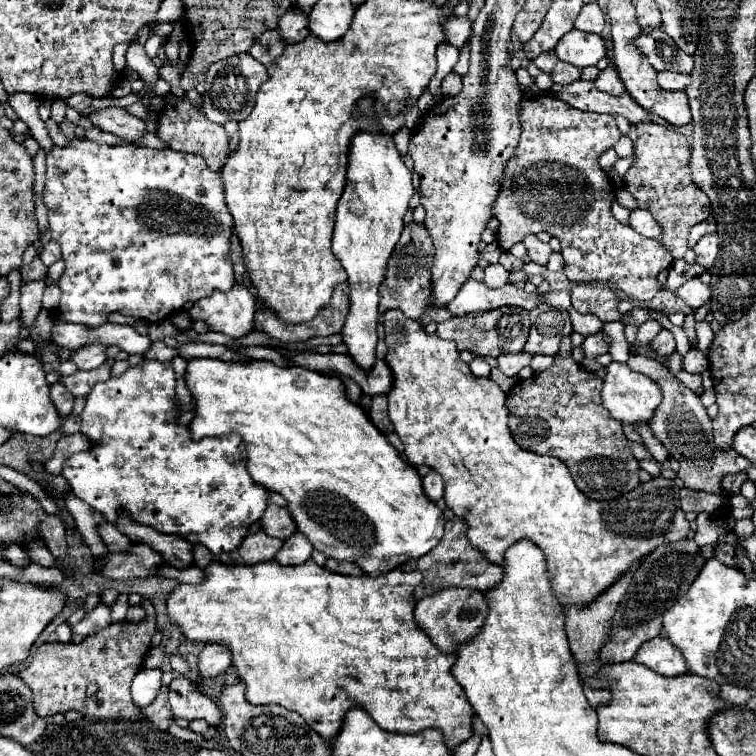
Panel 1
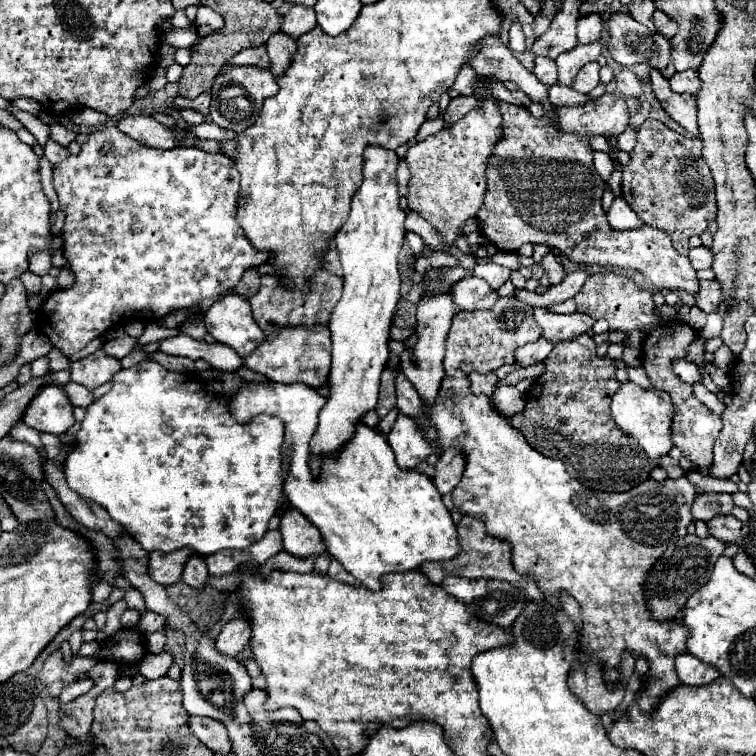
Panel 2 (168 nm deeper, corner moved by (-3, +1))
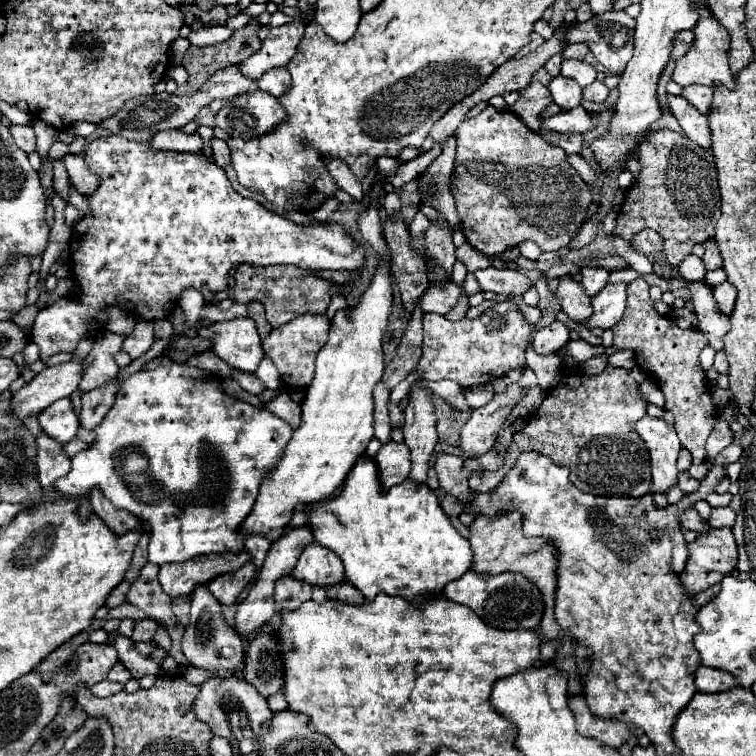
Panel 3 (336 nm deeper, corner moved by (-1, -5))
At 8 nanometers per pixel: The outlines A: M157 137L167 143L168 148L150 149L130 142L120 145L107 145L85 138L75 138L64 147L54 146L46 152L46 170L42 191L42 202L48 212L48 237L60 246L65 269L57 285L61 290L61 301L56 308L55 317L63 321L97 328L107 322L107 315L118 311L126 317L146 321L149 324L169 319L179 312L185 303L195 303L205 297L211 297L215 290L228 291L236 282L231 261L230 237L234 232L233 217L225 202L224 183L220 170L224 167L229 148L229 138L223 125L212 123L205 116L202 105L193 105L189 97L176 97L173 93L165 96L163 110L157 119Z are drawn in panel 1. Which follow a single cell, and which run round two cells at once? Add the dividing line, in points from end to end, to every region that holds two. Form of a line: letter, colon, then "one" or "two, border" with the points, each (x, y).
A: two, border (168, 148), (198, 154), (210, 169), (219, 172)

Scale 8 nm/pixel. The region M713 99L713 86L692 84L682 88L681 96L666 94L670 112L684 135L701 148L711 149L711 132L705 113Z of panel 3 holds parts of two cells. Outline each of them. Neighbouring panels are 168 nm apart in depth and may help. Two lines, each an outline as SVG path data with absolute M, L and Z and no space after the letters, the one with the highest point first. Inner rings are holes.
M692 84L682 88L682 98L685 98L690 105L695 106L701 114L705 114L711 106L713 99L713 86Z
M669 93L666 94L666 100L684 135L701 148L711 149L711 132L705 114L690 105L682 95L672 96Z

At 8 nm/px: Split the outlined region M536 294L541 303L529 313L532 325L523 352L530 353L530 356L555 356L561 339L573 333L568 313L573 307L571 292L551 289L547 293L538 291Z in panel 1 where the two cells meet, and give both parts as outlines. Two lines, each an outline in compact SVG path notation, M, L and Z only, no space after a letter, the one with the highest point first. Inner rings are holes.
M569 290L564 291L548 291L547 293L536 292L538 298L540 298L541 304L551 305L552 307L561 307L562 309L569 310L572 306L571 292Z
M540 303L529 315L532 325L523 352L530 353L530 356L555 356L559 352L561 339L573 333L568 311Z

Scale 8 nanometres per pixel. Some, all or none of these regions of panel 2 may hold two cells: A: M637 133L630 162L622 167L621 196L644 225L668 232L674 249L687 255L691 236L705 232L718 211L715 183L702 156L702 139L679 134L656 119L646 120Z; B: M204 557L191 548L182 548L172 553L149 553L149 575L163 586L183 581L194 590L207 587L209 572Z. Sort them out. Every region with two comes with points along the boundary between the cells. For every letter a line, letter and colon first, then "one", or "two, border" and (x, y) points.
A: one
B: two, border (200, 556), (194, 554), (187, 560), (184, 564), (181, 580)

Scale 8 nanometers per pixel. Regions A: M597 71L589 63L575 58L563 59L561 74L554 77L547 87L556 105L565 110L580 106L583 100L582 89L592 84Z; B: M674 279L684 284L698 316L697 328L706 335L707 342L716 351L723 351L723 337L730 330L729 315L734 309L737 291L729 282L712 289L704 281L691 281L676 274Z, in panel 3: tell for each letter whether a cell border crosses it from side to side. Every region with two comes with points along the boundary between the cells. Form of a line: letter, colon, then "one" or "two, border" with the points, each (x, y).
A: two, border (561, 73), (573, 77), (582, 88)
B: two, border (712, 289), (713, 300), (728, 316)

